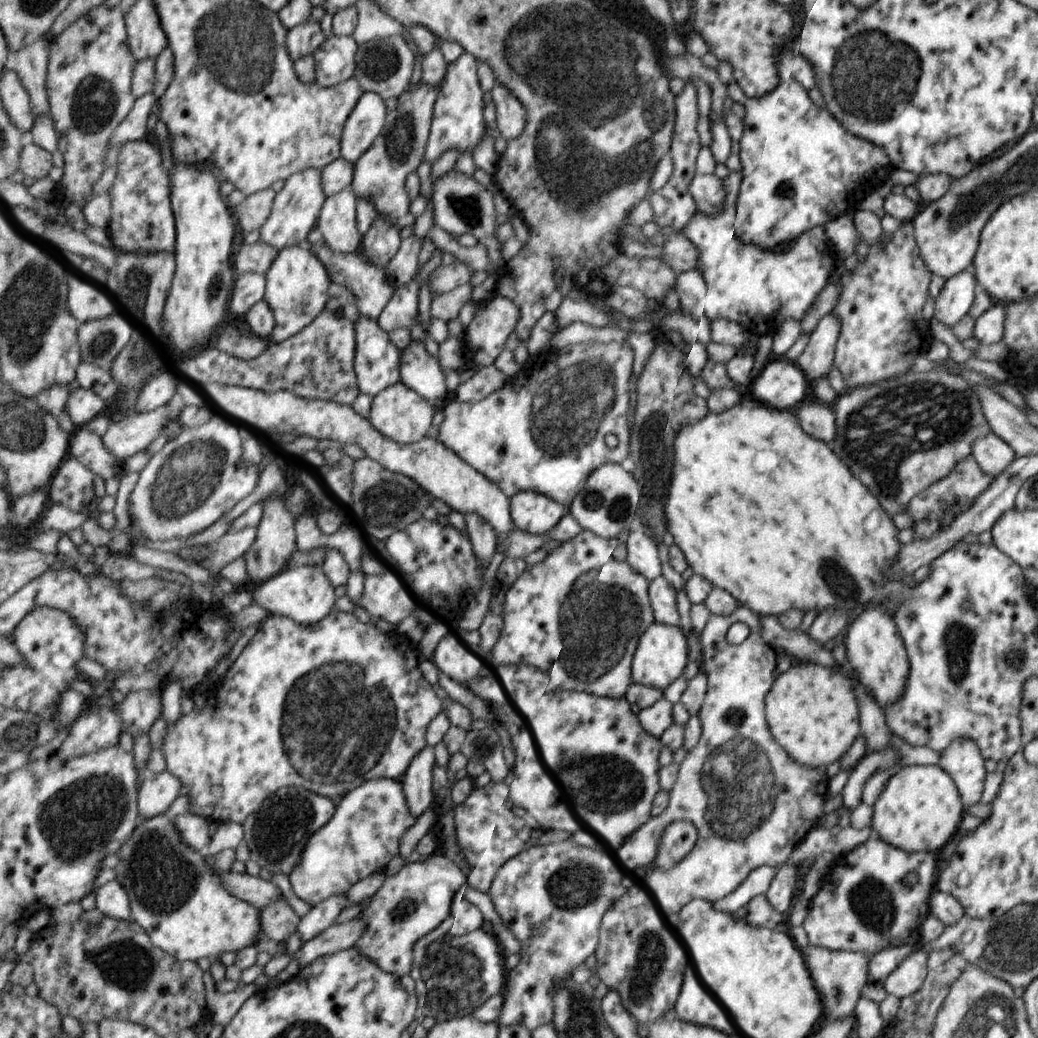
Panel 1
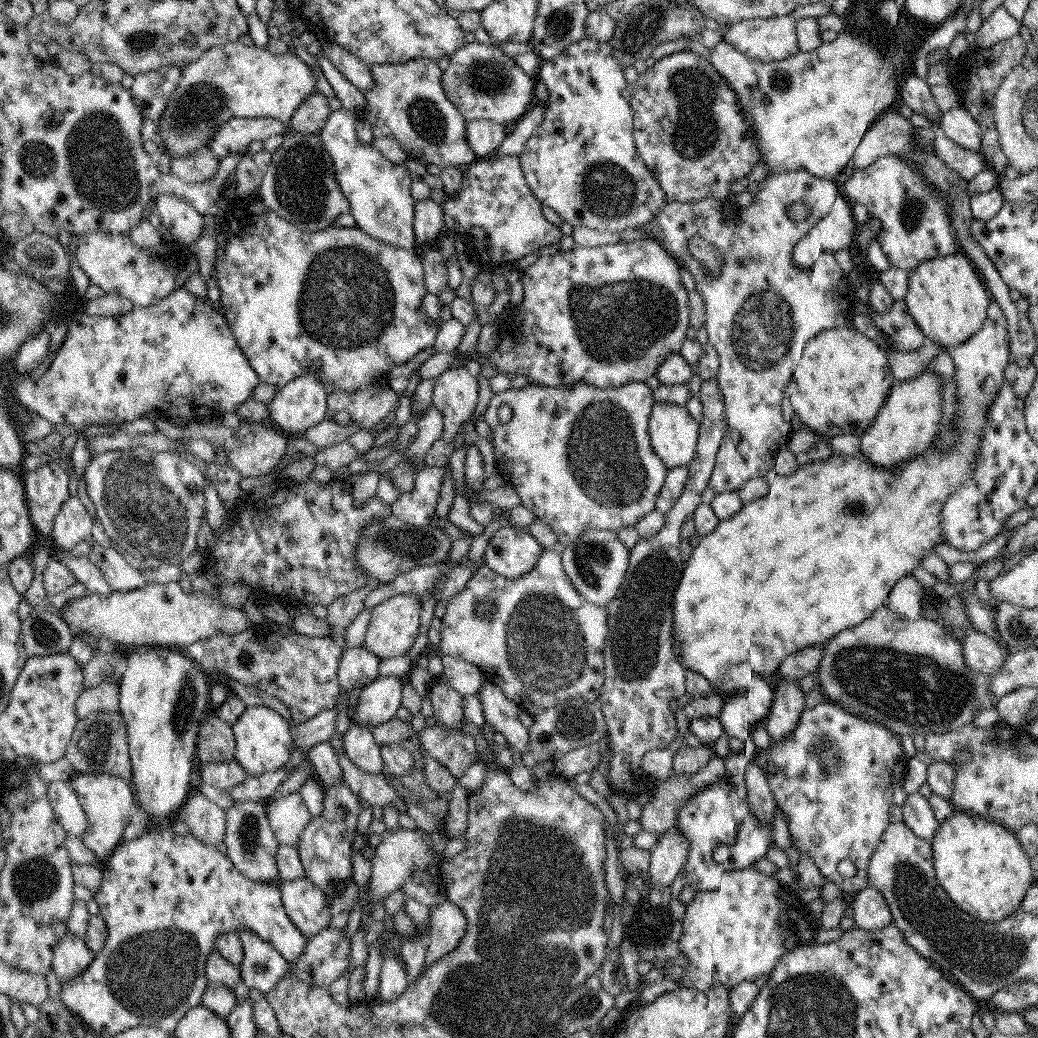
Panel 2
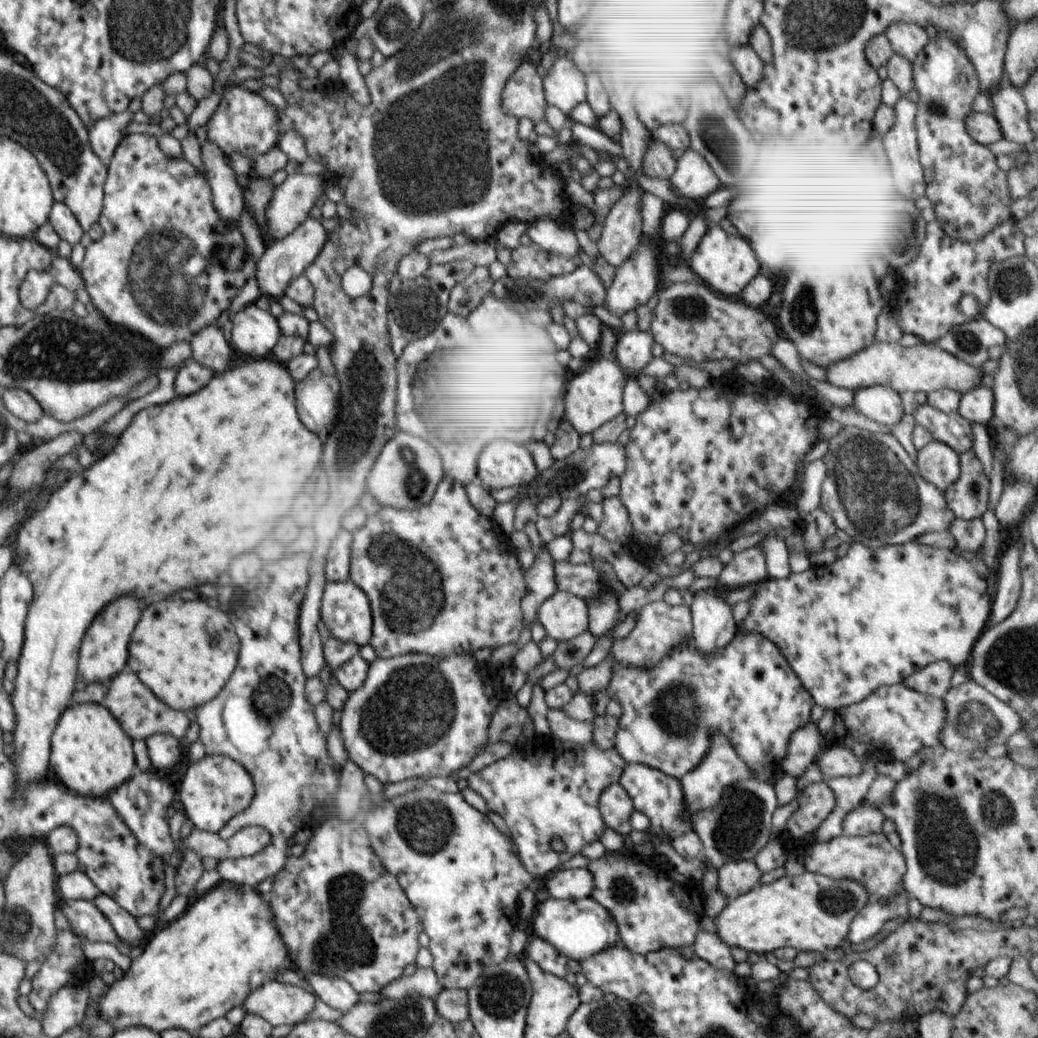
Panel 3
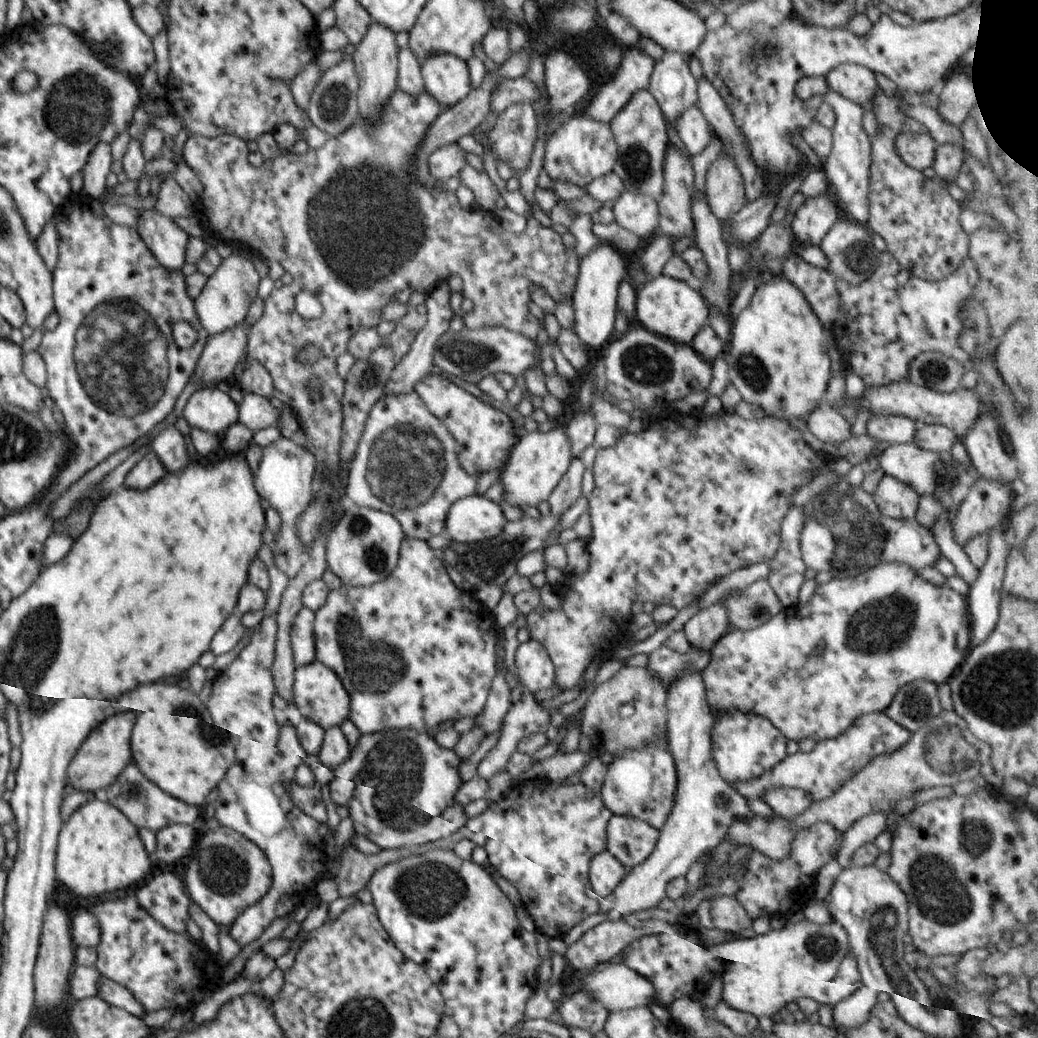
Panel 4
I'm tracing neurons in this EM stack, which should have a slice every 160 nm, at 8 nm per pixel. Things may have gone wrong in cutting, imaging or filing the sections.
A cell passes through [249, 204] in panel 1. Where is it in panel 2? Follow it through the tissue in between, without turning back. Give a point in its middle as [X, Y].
[205, 821]

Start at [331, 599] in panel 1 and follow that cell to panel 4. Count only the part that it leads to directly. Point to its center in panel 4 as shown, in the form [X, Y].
[705, 806]

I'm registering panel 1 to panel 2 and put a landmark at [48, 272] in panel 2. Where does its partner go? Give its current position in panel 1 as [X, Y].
[34, 715]

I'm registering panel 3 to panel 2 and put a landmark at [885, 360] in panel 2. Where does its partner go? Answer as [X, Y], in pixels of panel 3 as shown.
[140, 676]

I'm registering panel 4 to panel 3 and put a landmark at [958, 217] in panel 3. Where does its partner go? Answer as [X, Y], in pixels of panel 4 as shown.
[898, 245]

